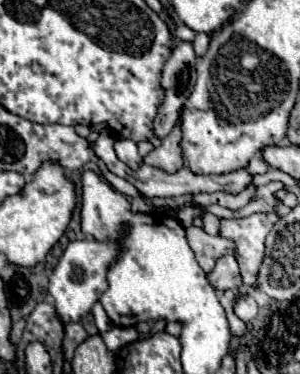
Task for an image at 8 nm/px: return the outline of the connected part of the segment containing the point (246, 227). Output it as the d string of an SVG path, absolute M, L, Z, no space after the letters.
M255 213L243 219L221 219L219 235L235 243L235 259L239 263L241 281L255 287L259 265L265 257L265 237L279 221L277 213Z

